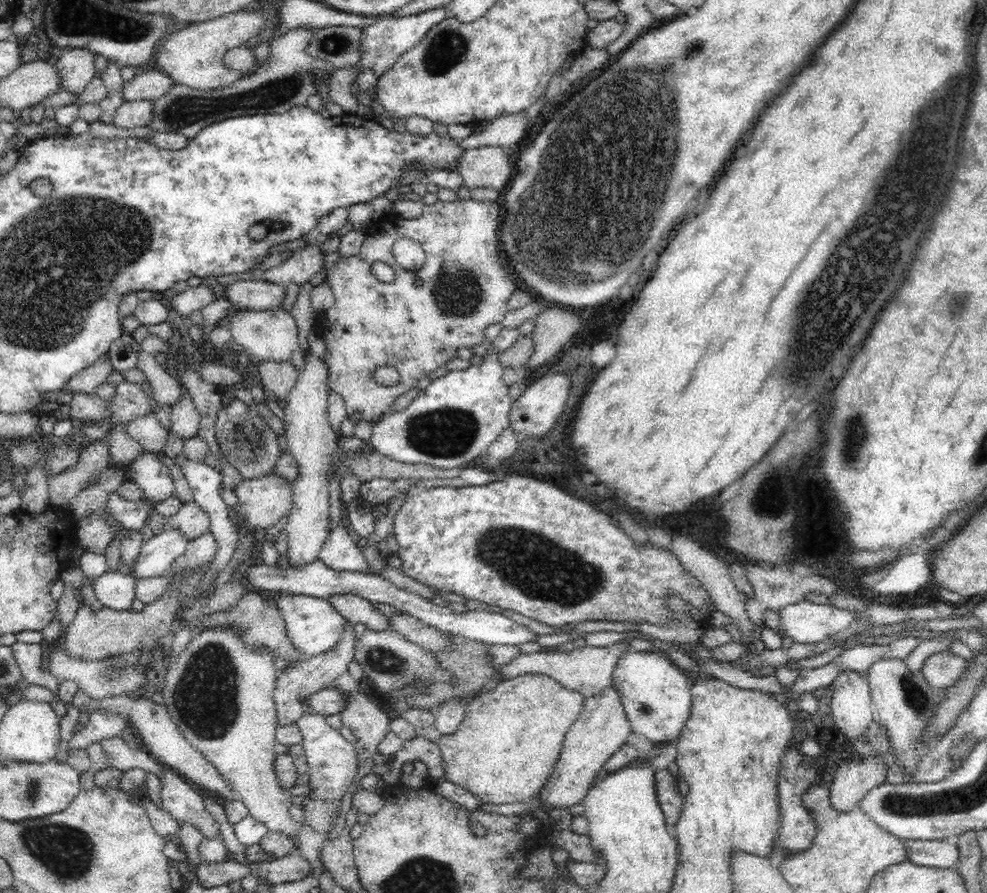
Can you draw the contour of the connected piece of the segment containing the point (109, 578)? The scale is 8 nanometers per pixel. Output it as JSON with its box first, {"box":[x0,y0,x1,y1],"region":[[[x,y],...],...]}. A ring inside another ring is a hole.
{"box":[92,570,136,611],"region":[[[117,570],[108,571],[92,582],[98,602],[115,611],[128,611],[134,600],[136,584],[132,575],[124,575]]]}

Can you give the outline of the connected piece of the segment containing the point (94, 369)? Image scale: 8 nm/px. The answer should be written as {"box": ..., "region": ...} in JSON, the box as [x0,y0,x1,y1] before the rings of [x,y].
{"box":[64,355,112,395],"region":[[[109,355],[102,356],[98,362],[94,362],[92,366],[71,378],[64,386],[64,390],[70,389],[74,393],[95,395],[98,387],[106,382],[112,372]]]}

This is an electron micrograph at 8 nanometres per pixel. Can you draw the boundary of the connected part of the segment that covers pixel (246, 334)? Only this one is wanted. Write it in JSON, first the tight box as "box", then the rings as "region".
{"box":[228,307,299,364],"region":[[[280,307],[270,312],[233,312],[228,326],[234,344],[242,347],[244,362],[252,357],[258,362],[270,361],[286,364],[290,362],[292,354],[299,347],[299,336],[294,318]]]}

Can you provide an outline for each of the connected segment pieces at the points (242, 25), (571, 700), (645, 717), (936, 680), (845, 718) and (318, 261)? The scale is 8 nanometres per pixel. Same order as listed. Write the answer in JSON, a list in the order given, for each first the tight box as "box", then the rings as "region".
[{"box":[156,9,266,90],"region":[[[249,9],[249,11],[229,12],[212,20],[174,28],[156,49],[158,70],[168,75],[175,84],[196,90],[226,88],[242,76],[240,71],[229,69],[225,65],[225,54],[229,50],[245,47],[252,38],[260,36],[266,27],[266,19],[262,13]]]},{"box":[437,674,585,805],"region":[[[525,674],[511,679],[506,678],[505,681],[498,683],[494,688],[485,693],[477,694],[473,699],[468,702],[468,708],[462,721],[462,724],[457,728],[456,732],[449,735],[441,735],[437,745],[440,747],[442,755],[442,769],[445,773],[447,782],[458,786],[468,792],[481,804],[487,805],[506,805],[526,803],[531,799],[536,798],[540,790],[546,785],[548,778],[550,778],[555,764],[559,759],[559,754],[565,739],[565,734],[569,728],[574,724],[574,721],[580,716],[583,710],[585,700],[582,695],[576,691],[568,690],[565,684],[561,684],[554,680],[552,677],[543,674]]]},{"box":[610,651,691,745],"region":[[[626,651],[618,656],[610,685],[618,691],[631,732],[644,734],[654,745],[674,742],[690,716],[691,683],[688,675],[661,653]]]},{"box":[921,650,969,691],"region":[[[946,650],[927,659],[921,672],[931,688],[938,691],[954,686],[969,668],[969,661]]]},{"box":[831,671,877,744],"region":[[[846,671],[833,680],[833,685],[831,714],[835,728],[852,744],[863,741],[870,723],[877,718],[869,683],[860,673]]]},{"box":[263,245,323,288],"region":[[[308,245],[298,249],[292,257],[288,257],[278,266],[274,265],[263,273],[264,281],[274,285],[296,285],[302,288],[316,272],[321,270],[323,262],[320,246]]]}]

